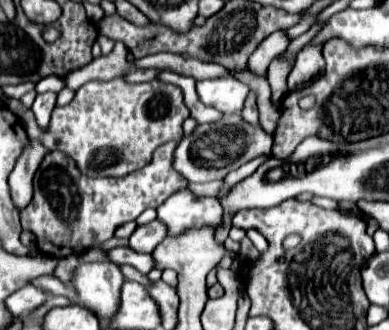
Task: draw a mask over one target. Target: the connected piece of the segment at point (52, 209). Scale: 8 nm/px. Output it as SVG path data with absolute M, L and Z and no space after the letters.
M169 141L169 143L161 145L159 149L155 149L153 159L143 169L131 171L125 177L103 177L103 179L101 177L99 179L87 179L77 169L75 161L61 151L47 153L41 161L41 167L35 173L35 179L33 179L33 185L35 185L33 201L21 211L23 229L27 229L35 235L37 249L41 253L57 257L57 259L69 257L69 255L75 255L75 253L83 253L83 251L111 239L117 227L121 227L127 221L135 221L149 207L157 209L167 197L173 195L175 189L187 185L187 181L181 175L177 175L177 171L173 169L173 149L175 147L177 147L177 143Z

